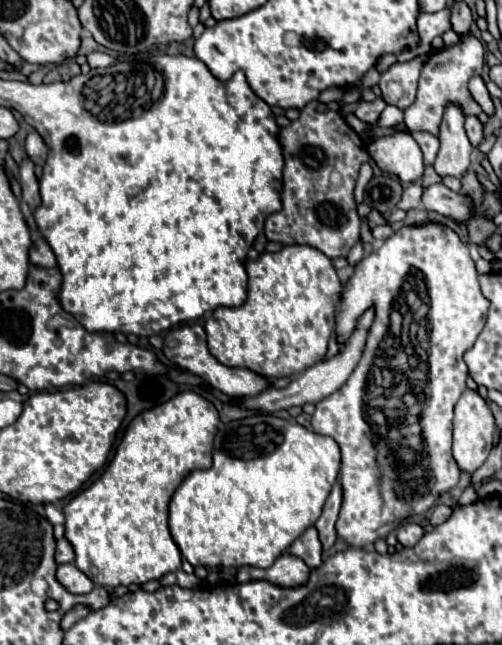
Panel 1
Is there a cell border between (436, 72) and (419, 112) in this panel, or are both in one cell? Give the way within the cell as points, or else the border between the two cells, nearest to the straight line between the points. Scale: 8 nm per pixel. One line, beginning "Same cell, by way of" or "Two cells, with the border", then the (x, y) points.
Same cell, by way of (427, 90)

